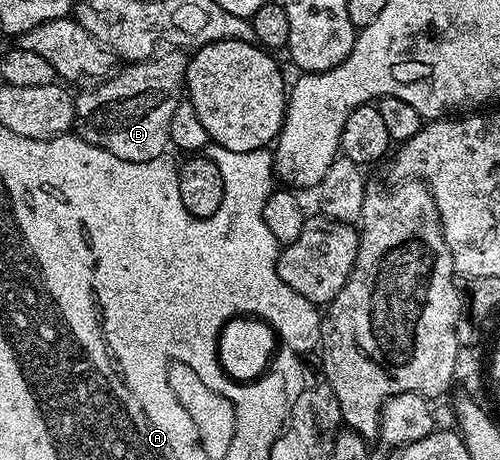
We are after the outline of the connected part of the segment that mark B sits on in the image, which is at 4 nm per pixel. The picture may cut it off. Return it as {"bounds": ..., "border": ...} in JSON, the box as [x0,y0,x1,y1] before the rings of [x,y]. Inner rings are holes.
{"bounds":[74,51,189,161],"border":[[[165,51],[145,61],[122,66],[74,96],[76,136],[95,147],[111,151],[111,155],[124,161],[150,161],[164,157],[170,148],[171,115],[186,92],[185,72],[189,57],[181,51]]]}

